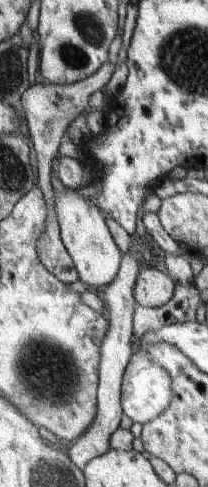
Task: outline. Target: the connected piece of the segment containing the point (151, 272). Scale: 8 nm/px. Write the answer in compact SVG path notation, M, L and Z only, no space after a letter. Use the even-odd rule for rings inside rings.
M151 265L140 271L135 299L143 307L161 307L175 297L175 287L174 280L168 274Z

